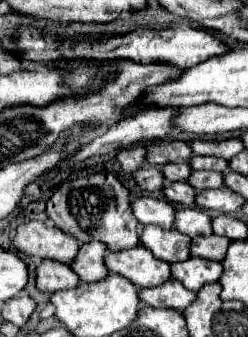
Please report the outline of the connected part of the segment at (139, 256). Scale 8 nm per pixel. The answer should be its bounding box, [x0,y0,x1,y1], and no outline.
[104,246,170,288]

